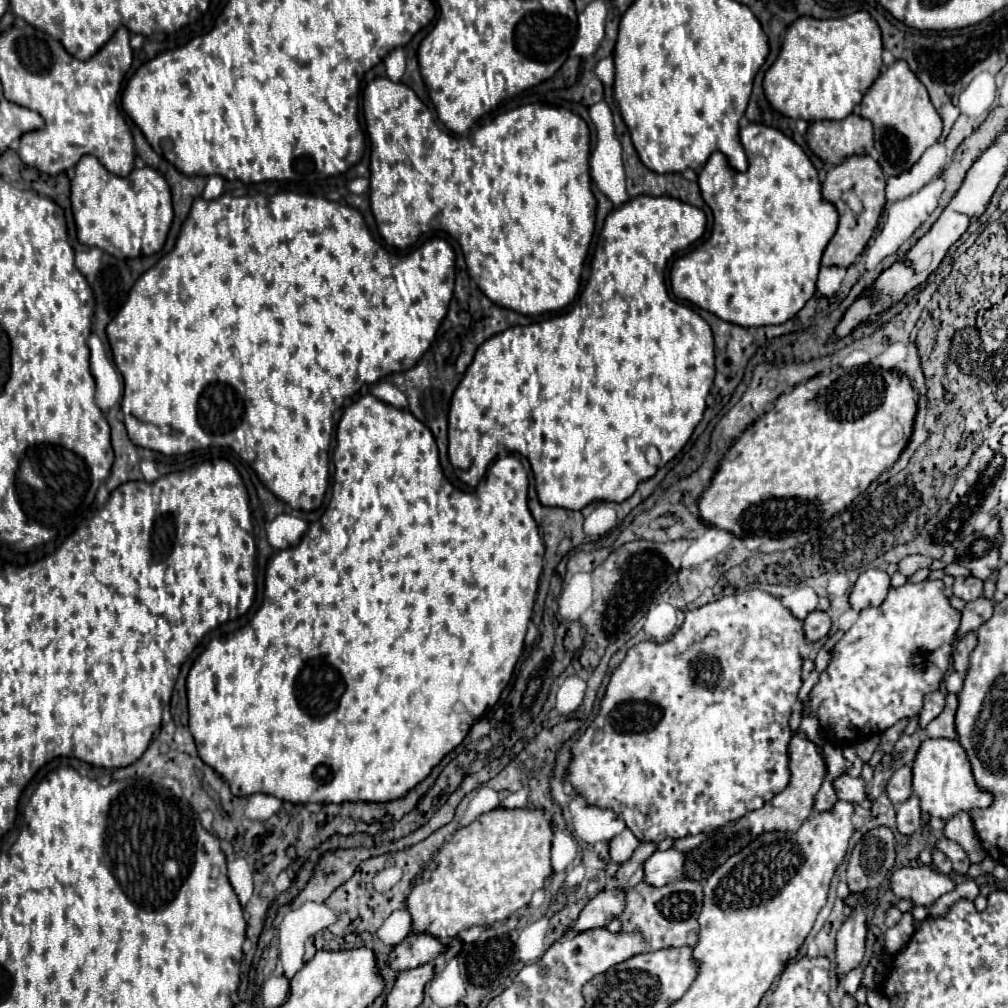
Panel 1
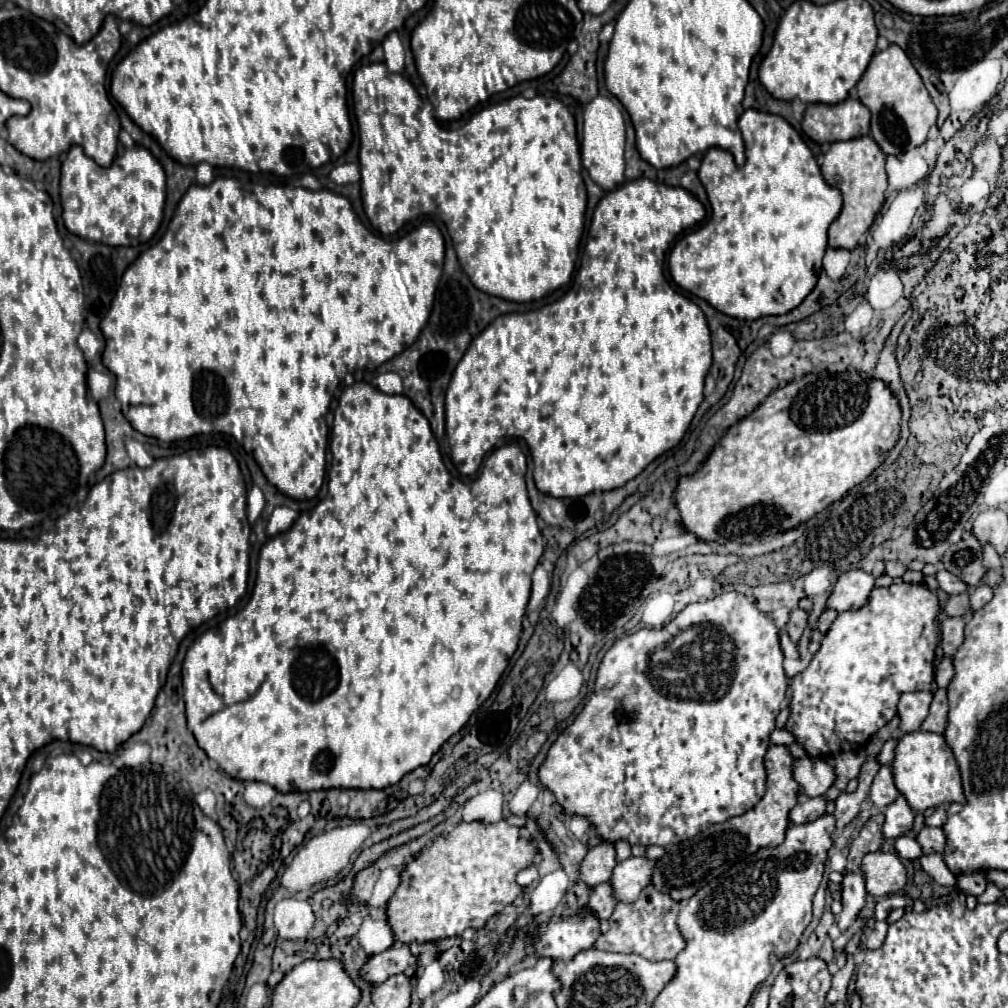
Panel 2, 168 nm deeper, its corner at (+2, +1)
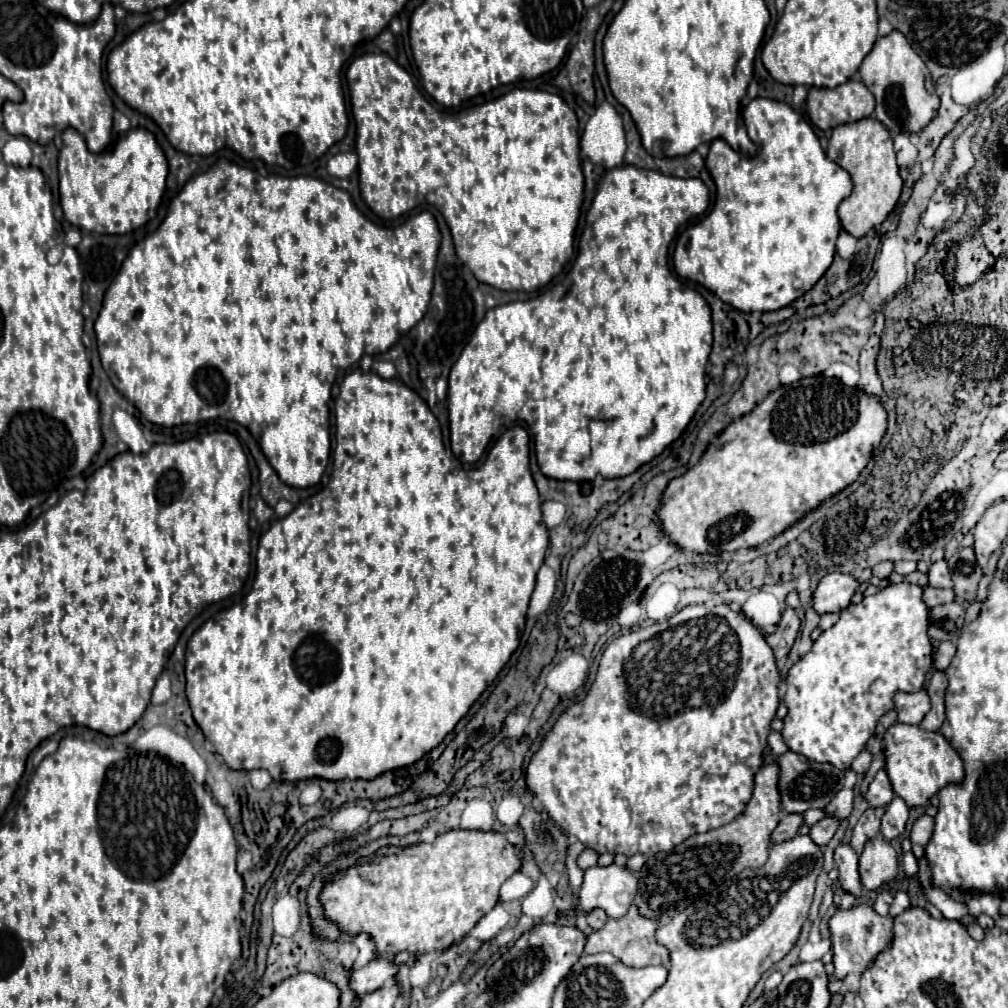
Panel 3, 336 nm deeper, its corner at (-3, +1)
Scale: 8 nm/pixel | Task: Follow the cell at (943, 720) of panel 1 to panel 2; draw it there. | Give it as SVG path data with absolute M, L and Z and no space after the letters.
M937 688L935 694L933 694L929 716L923 720L921 730L941 734L945 730L945 726L947 726L947 710L949 710L949 706L947 706L947 692L945 692L945 688Z

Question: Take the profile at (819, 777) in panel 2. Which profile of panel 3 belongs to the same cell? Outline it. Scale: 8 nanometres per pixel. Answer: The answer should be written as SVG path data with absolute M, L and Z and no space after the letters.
M790 750L778 758L778 764L784 812L806 812L808 808L824 808L836 796L836 792L844 788L844 772L832 764L810 762L806 756Z

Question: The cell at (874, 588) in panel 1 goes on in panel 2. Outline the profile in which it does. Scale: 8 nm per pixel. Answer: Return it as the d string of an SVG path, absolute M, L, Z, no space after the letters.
M849 570L841 574L833 586L833 592L827 598L827 608L837 612L857 610L867 600L875 586L875 578L863 570Z

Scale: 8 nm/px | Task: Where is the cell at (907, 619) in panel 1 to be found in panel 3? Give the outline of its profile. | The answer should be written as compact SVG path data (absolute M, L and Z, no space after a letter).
M900 582L890 584L874 596L866 596L860 604L850 604L840 612L840 620L814 640L812 650L790 668L784 696L788 716L784 718L782 736L792 752L812 762L828 762L840 770L848 770L874 734L882 714L894 708L894 694L922 690L932 666L932 642L928 638L930 610L922 600L922 592L924 588L916 584Z

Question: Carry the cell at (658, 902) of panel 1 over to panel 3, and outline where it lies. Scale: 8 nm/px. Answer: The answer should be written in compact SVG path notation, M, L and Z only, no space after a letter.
M632 904L628 908L628 912L614 920L614 918L608 918L606 920L606 926L594 934L588 936L588 944L584 948L584 954L598 954L598 952L610 952L614 954L620 962L628 964L628 966L636 966L636 968L642 968L642 966L650 966L650 964L662 964L662 966L668 966L670 962L670 950L662 944L656 942L654 934L656 930L660 928L660 922L658 920L652 920L652 918L646 918L638 912L638 908Z

